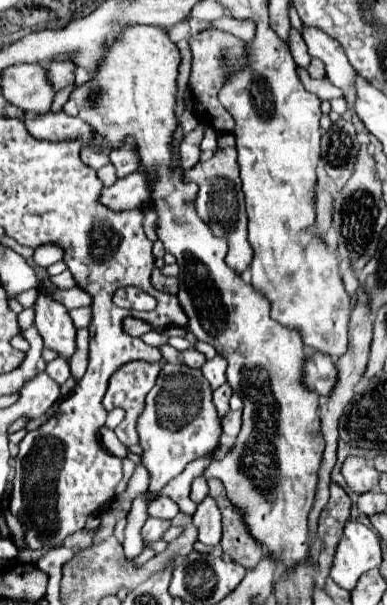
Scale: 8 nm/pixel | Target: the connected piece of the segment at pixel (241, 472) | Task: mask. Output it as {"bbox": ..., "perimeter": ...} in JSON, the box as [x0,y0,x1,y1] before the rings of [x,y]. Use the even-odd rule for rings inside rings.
{"bbox":[64,25,324,571],"perimeter":[[[128,25],[118,37],[108,45],[108,51],[98,65],[96,73],[84,85],[76,85],[70,93],[70,99],[64,105],[64,113],[72,117],[80,117],[88,125],[92,125],[108,143],[110,149],[118,149],[130,137],[134,139],[134,149],[140,159],[140,167],[152,177],[152,205],[156,209],[156,235],[164,243],[164,249],[176,257],[180,265],[180,305],[188,315],[188,329],[200,339],[210,343],[222,357],[228,359],[228,383],[232,391],[244,403],[244,419],[242,431],[238,433],[232,449],[224,455],[224,459],[214,461],[204,477],[218,477],[232,505],[242,511],[242,521],[248,533],[264,545],[276,561],[282,561],[286,571],[294,571],[298,563],[310,559],[308,547],[308,513],[314,503],[314,489],[318,483],[318,469],[324,451],[324,439],[320,433],[320,417],[318,417],[318,401],[320,395],[310,391],[304,385],[304,345],[302,337],[296,329],[288,329],[278,325],[270,317],[270,301],[262,297],[250,283],[246,283],[234,269],[224,263],[228,245],[226,239],[214,237],[206,221],[200,221],[194,209],[194,197],[198,187],[190,181],[184,181],[184,171],[180,165],[172,165],[174,161],[174,131],[178,127],[176,119],[176,79],[180,67],[180,51],[176,43],[170,41],[168,31],[164,27],[154,25]]]}

